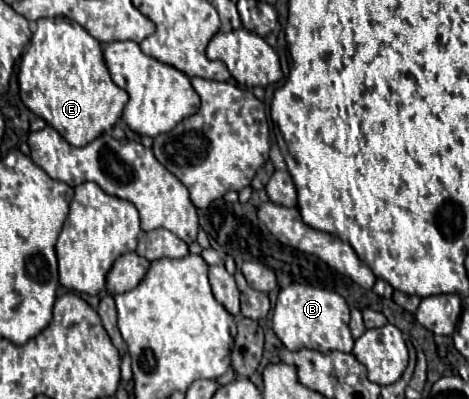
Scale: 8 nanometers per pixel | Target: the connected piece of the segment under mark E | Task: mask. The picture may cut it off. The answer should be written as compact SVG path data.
M41 18L19 66L21 102L47 120L69 144L85 146L111 130L127 104L127 92L117 88L103 62L101 44L77 22Z

